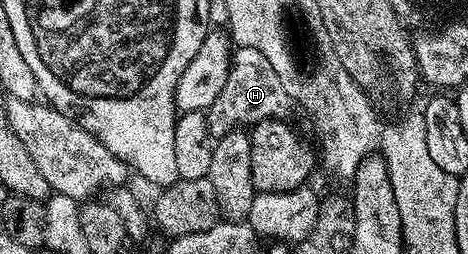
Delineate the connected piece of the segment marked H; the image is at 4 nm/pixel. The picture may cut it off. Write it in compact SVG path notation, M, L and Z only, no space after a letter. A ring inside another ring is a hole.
M237 47L232 50L232 61L227 81L219 92L219 97L207 110L209 136L216 139L227 135L233 129L252 127L261 121L285 119L290 115L291 102L283 82L271 63L255 47Z

